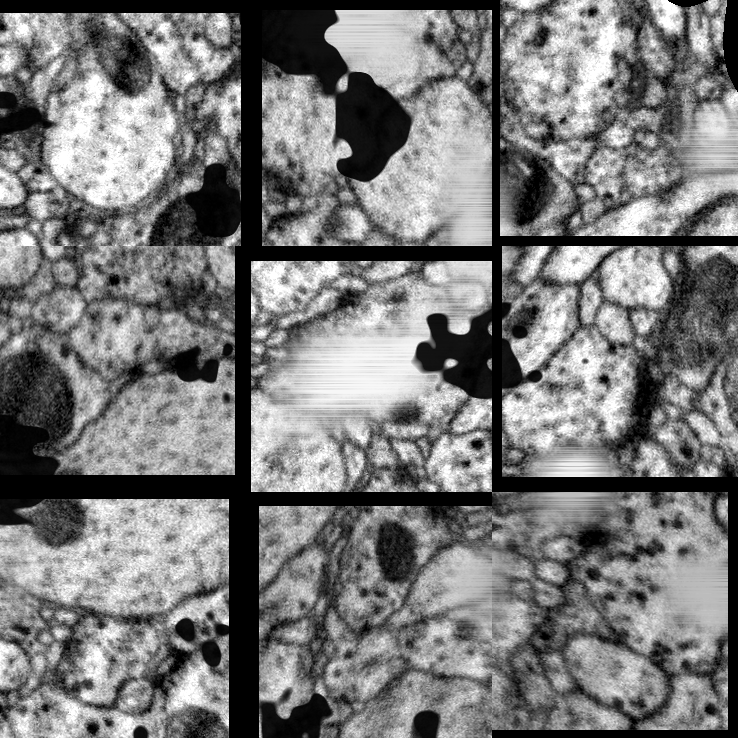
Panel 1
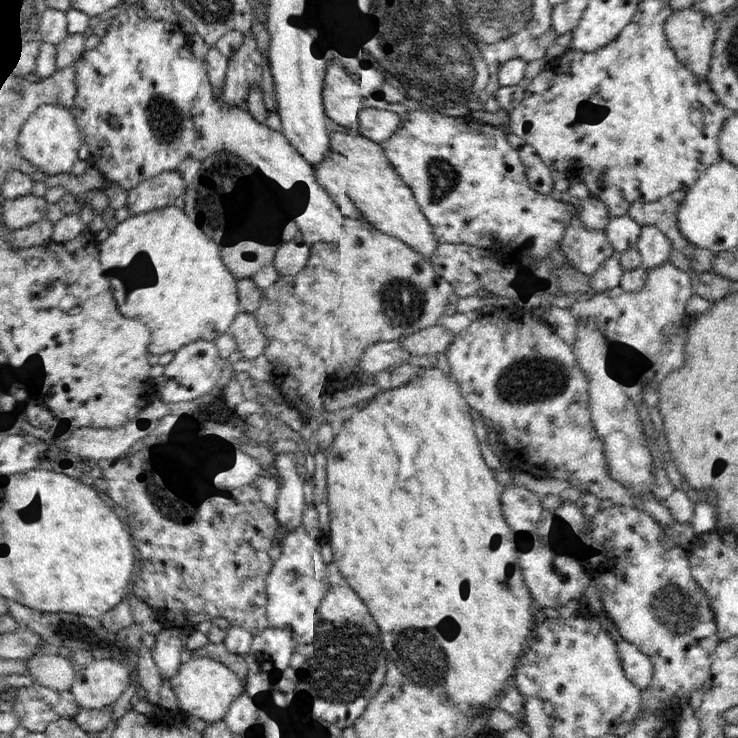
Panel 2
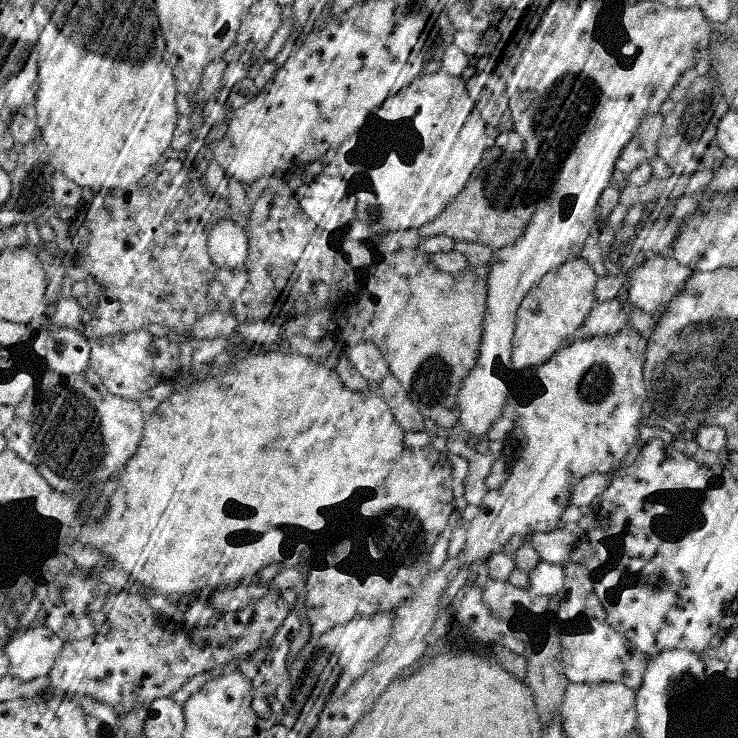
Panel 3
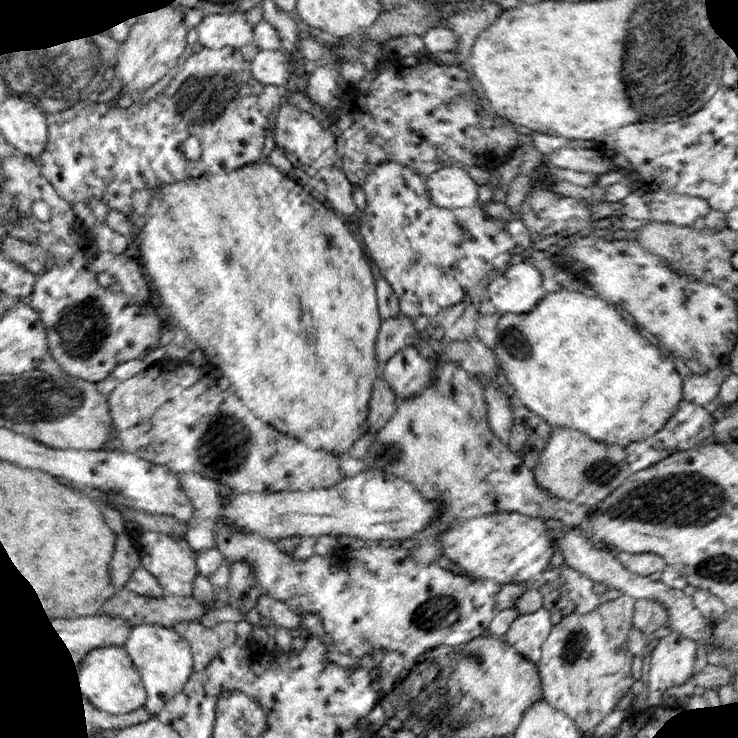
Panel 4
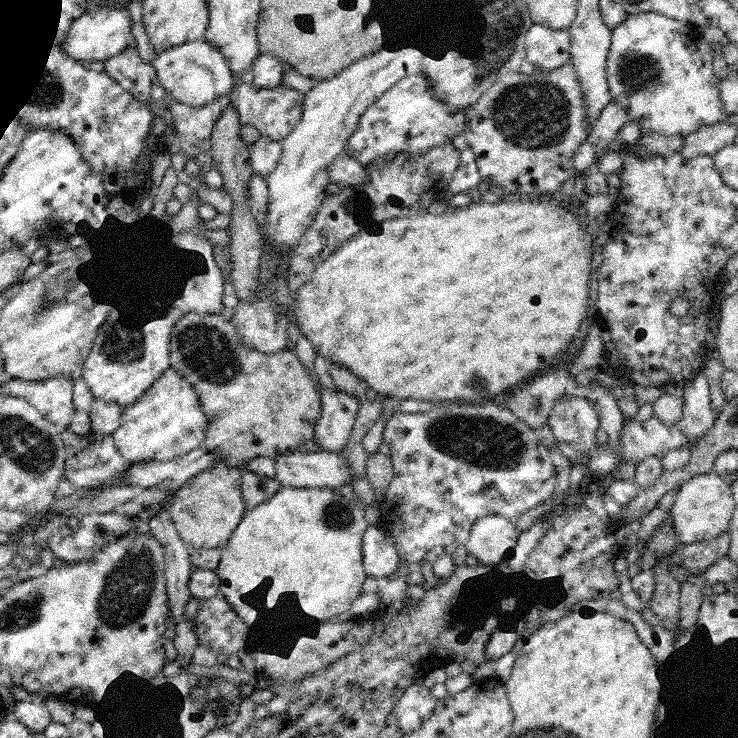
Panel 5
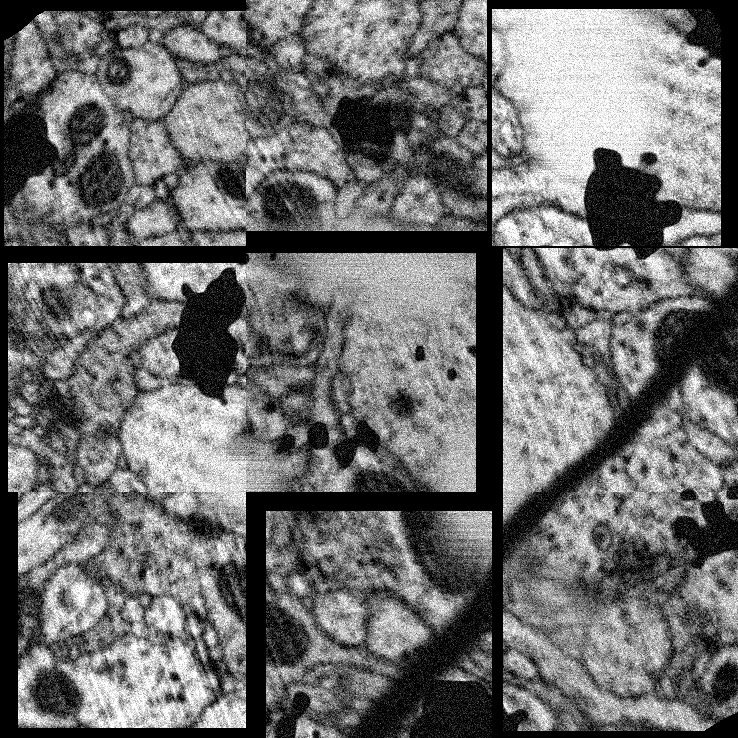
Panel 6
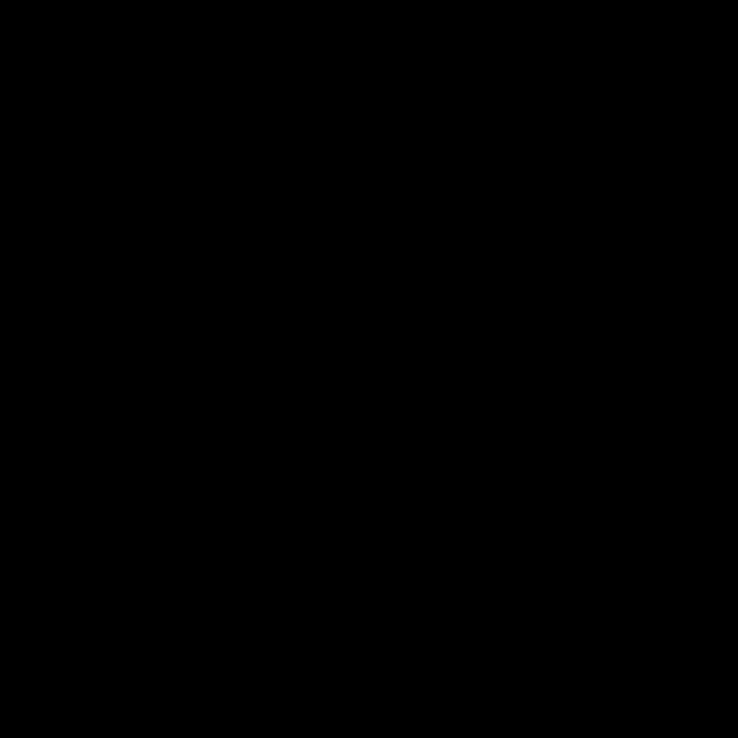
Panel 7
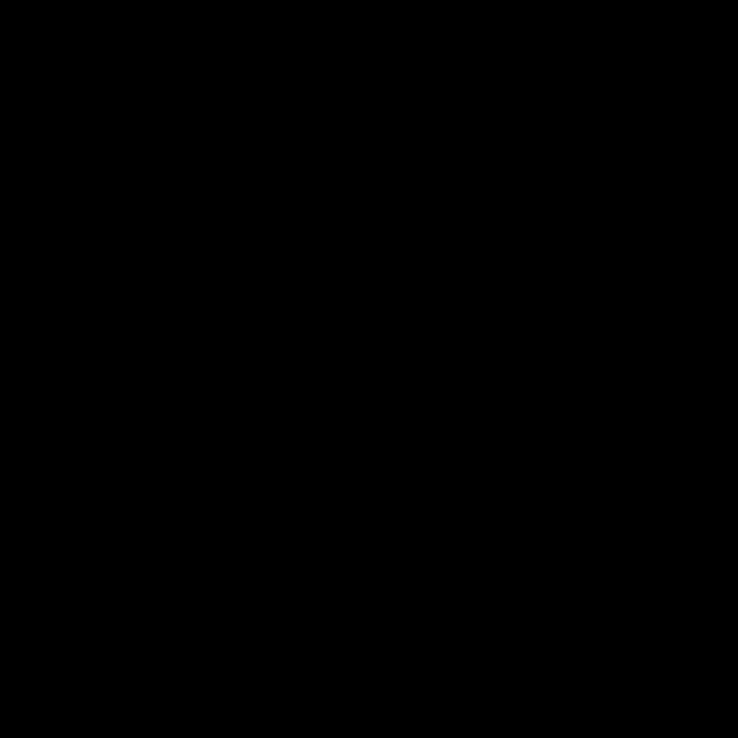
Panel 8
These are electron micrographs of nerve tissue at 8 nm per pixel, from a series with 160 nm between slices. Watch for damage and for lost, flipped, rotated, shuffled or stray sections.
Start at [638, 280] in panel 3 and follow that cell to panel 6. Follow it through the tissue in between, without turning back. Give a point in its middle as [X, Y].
[155, 154]

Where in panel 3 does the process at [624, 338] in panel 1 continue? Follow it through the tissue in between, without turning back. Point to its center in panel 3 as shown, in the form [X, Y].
[605, 319]

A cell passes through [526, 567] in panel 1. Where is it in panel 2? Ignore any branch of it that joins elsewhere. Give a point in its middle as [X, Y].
[650, 326]

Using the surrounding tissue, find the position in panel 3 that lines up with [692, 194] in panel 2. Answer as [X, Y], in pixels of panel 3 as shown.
[605, 638]

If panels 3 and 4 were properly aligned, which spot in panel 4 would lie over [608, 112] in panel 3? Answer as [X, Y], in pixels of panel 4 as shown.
[685, 535]

